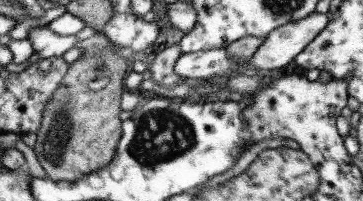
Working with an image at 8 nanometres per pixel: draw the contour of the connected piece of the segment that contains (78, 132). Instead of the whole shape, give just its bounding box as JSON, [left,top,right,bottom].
[33,45,130,181]

